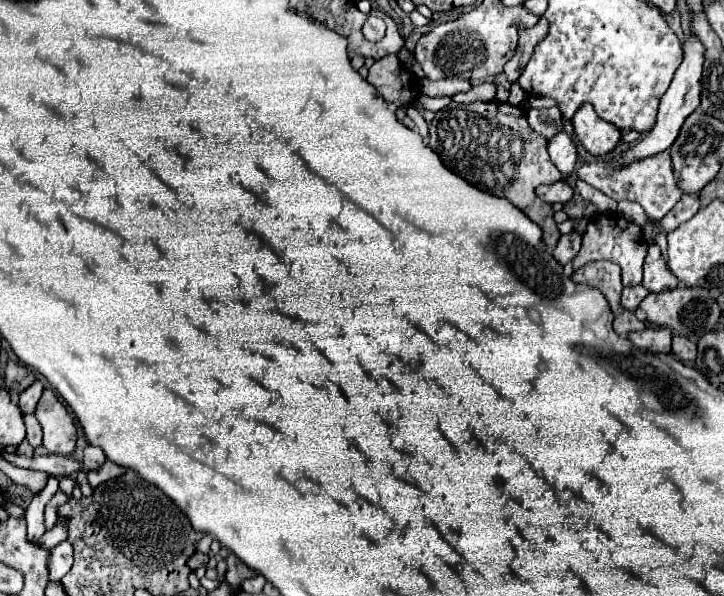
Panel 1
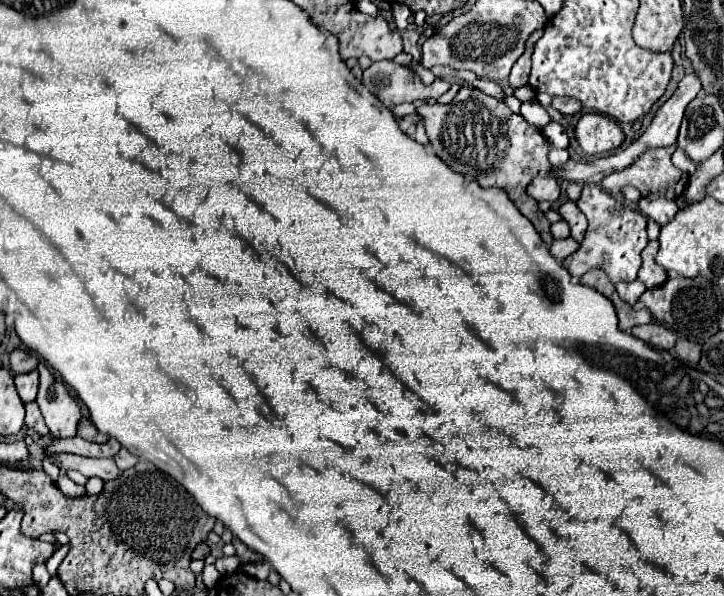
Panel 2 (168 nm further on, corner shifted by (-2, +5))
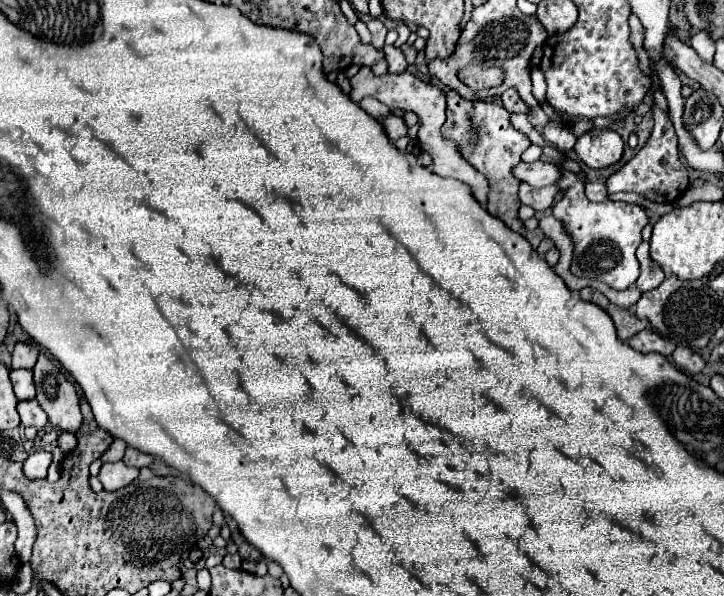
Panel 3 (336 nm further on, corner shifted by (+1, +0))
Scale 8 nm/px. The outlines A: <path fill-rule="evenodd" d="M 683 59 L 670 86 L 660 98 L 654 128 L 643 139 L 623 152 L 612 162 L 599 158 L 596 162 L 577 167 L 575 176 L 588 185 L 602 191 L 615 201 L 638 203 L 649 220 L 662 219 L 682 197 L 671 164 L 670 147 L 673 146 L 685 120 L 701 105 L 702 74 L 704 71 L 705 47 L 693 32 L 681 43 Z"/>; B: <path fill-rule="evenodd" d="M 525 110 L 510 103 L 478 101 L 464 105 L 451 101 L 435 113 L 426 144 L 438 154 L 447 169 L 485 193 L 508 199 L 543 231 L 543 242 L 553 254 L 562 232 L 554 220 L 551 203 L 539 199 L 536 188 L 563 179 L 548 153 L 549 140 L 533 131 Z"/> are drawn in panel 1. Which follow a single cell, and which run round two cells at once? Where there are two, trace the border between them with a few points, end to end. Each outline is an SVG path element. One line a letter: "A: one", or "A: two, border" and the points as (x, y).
A: two, border (668, 150), (662, 150), (659, 153), (634, 159), (618, 166), (612, 162)
B: one

